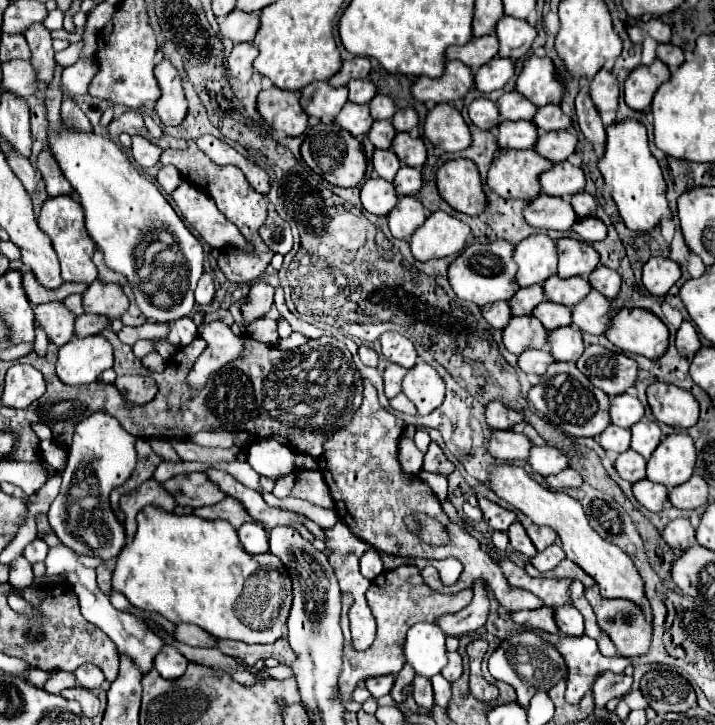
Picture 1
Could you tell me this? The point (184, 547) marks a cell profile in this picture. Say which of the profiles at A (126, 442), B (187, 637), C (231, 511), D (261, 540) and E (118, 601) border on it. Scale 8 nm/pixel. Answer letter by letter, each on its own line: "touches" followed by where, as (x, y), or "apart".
A: touches (120, 551)
B: touches (199, 627)
C: touches (215, 519)
D: touches (245, 549)
E: touches (123, 595)

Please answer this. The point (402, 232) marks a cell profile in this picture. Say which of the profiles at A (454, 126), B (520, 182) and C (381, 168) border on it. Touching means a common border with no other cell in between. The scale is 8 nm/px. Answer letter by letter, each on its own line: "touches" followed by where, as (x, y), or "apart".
A: apart
B: apart
C: apart

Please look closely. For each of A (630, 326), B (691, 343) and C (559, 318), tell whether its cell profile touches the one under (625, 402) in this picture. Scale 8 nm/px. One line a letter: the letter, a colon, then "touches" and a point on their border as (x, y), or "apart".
A: apart
B: apart
C: apart

